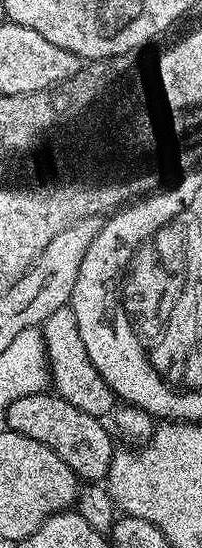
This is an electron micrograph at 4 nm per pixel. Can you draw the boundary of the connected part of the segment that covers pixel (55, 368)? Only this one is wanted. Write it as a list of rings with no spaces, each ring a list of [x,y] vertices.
[[[70,305],[49,314],[41,325],[42,342],[45,345],[46,365],[54,391],[69,404],[96,418],[108,417],[116,407],[117,398],[107,386],[98,370],[91,364],[90,357],[79,336],[78,324]]]

